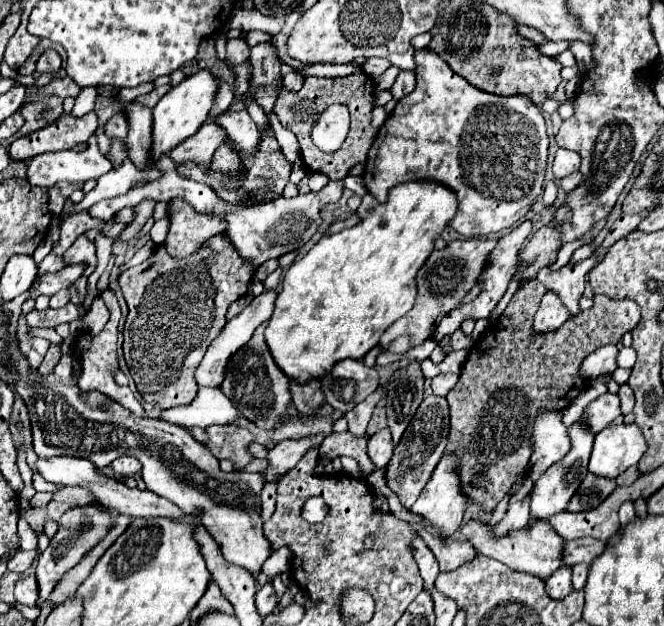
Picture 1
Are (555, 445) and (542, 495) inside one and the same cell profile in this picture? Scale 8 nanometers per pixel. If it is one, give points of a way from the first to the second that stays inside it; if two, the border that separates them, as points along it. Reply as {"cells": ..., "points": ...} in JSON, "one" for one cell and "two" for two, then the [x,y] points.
{"cells":"two","points":[[535,482],[539,480],[539,477],[543,476],[543,473],[551,465],[560,461],[569,453],[571,440],[567,426]]}

